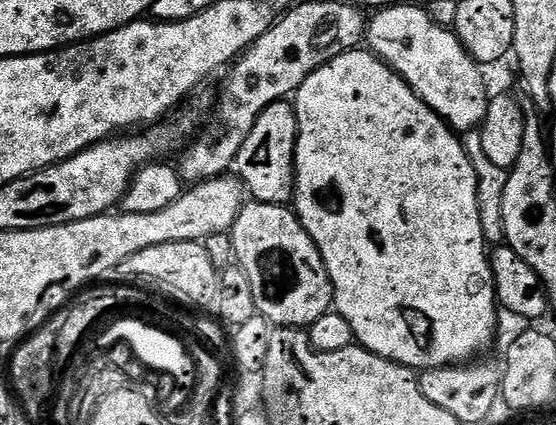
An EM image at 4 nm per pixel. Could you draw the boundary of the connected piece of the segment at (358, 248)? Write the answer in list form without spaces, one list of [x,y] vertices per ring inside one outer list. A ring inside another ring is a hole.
[[[358,47],[331,59],[319,67],[299,86],[295,94],[297,111],[297,146],[295,147],[295,212],[302,227],[311,235],[321,253],[333,284],[333,309],[351,323],[356,344],[388,361],[405,365],[414,371],[444,369],[446,365],[468,362],[493,341],[497,333],[497,288],[489,266],[490,254],[479,219],[477,172],[469,158],[462,138],[446,125],[423,99],[386,65],[376,53]]]

